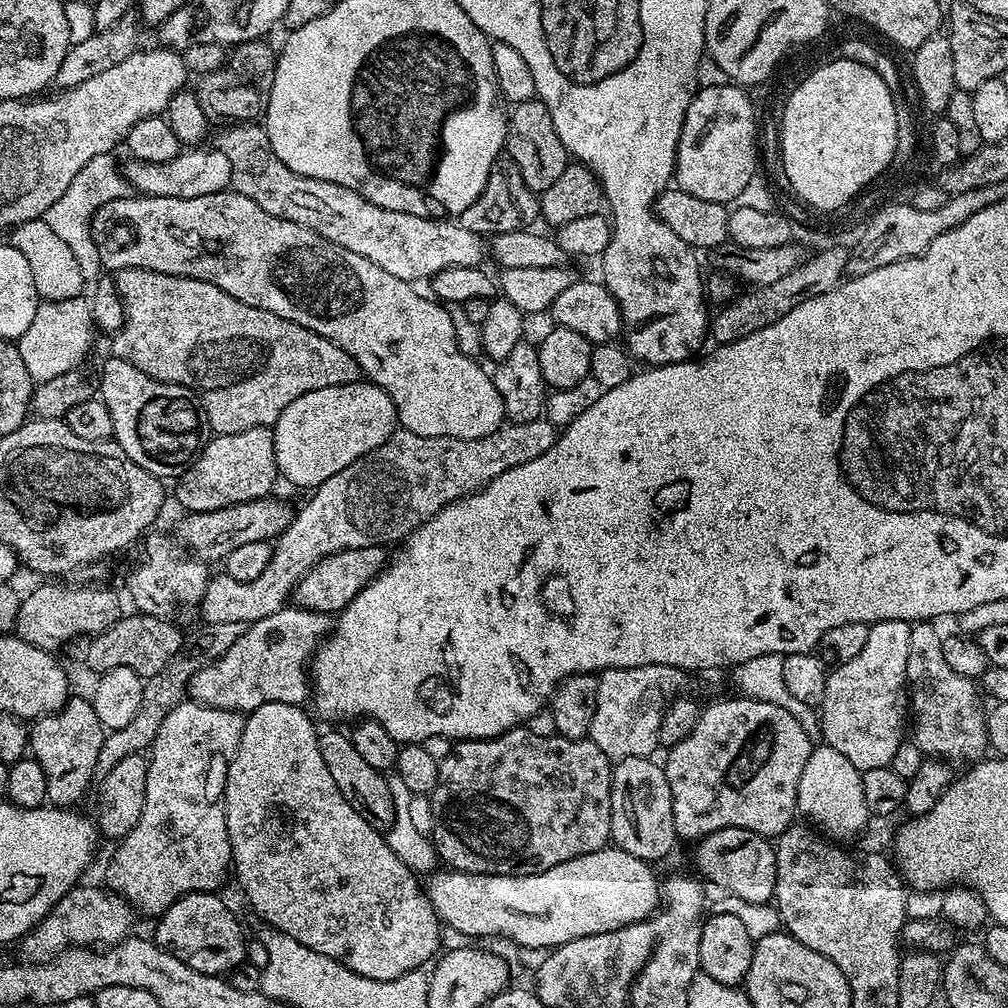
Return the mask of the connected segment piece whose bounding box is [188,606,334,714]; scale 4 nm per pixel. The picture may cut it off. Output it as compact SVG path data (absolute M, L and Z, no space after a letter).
M295 606L279 608L274 614L247 625L242 638L238 638L238 642L234 642L234 646L230 646L230 650L226 650L222 658L218 658L213 664L207 664L202 670L198 670L198 674L194 674L194 678L188 683L191 699L211 708L245 714L258 706L266 706L266 702L303 705L310 696L310 661L316 655L322 638L327 637L333 628L329 613L311 612Z

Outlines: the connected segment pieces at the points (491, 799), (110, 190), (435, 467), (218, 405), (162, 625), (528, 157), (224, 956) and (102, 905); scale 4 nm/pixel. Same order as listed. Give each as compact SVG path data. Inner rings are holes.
M527 726L512 728L501 736L487 740L462 740L451 745L452 753L440 760L440 773L436 789L430 793L434 826L432 827L431 842L435 845L436 855L444 860L449 869L458 872L473 872L487 876L529 876L550 870L562 862L570 862L570 858L578 858L582 854L597 852L599 848L609 843L610 830L610 794L612 793L613 761L608 759L591 738L571 740L565 736L542 737L530 732Z
M111 153L95 155L82 170L74 174L66 190L43 212L41 219L62 242L69 246L78 261L79 269L86 280L95 279L102 270L97 248L94 246L91 221L93 214L108 202L124 199L129 195L130 185L120 171L119 163L116 164Z
M543 418L531 420L528 424L506 422L478 439L424 436L398 428L382 446L359 456L350 466L326 478L326 482L311 493L312 498L299 507L298 512L316 512L316 520L308 516L308 556L316 556L321 561L342 550L381 547L387 545L386 542L401 541L446 504L477 492L506 470L522 466L522 462L538 458L538 454L546 454L546 450L556 443L557 435L557 429Z
M145 268L119 269L115 273L114 281L117 294L124 306L124 324L111 337L111 355L117 360L125 360L138 366L138 370L142 370L142 374L150 374L150 378L161 380L167 384L181 384L182 387L187 388L198 401L203 419L206 421L207 427L209 424L213 428L211 430L213 433L225 436L226 434L238 434L242 430L251 428L267 428L275 425L282 410L286 410L286 406L290 406L290 402L294 402L294 398L298 398L302 394L310 394L310 390L322 390L326 386L338 386L339 384L355 384L361 379L362 373L358 362L353 356L346 354L346 350L342 350L342 346L322 338L322 334L314 334L314 330L306 330L286 318L278 318L278 314L258 310L258 306L246 306L246 302L238 302L238 298L226 294L226 290L218 290L218 286L214 286L210 282L202 282L189 276L171 276Z
M127 613L89 641L86 662L96 674L110 671L112 668L128 667L143 679L148 679L158 674L181 648L184 634L177 628L179 627L173 621L156 619L153 615L144 613Z
M539 98L527 100L511 109L504 142L507 159L512 160L514 166L518 166L518 174L522 174L522 182L526 182L531 192L542 194L550 190L550 186L558 179L558 174L562 174L562 170L569 166L570 157L554 130L550 110Z
M191 892L178 898L159 917L154 939L178 962L198 970L202 974L224 976L245 963L244 932L228 909L226 901L216 892Z
M79 884L70 889L21 939L23 957L31 963L48 963L69 947L105 948L127 939L133 931L131 903L109 889L101 888Z

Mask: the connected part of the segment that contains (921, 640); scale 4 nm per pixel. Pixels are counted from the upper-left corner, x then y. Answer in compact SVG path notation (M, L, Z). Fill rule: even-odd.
M916 622L911 625L905 670L907 691L910 693L910 736L924 752L925 757L939 758L956 766L971 766L985 759L989 751L986 712L983 707L980 709L981 693L977 685L952 670L946 662L945 655L942 654L942 632L939 632L936 626L932 622Z

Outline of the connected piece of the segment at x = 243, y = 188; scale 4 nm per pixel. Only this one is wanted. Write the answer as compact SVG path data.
M256 122L224 126L214 142L230 162L231 187L250 202L258 202L266 214L306 226L311 232L370 258L382 270L409 282L427 281L450 266L480 266L486 260L486 244L477 232L466 230L455 219L415 216L374 206L362 194L334 182L294 174L270 146L270 138Z

